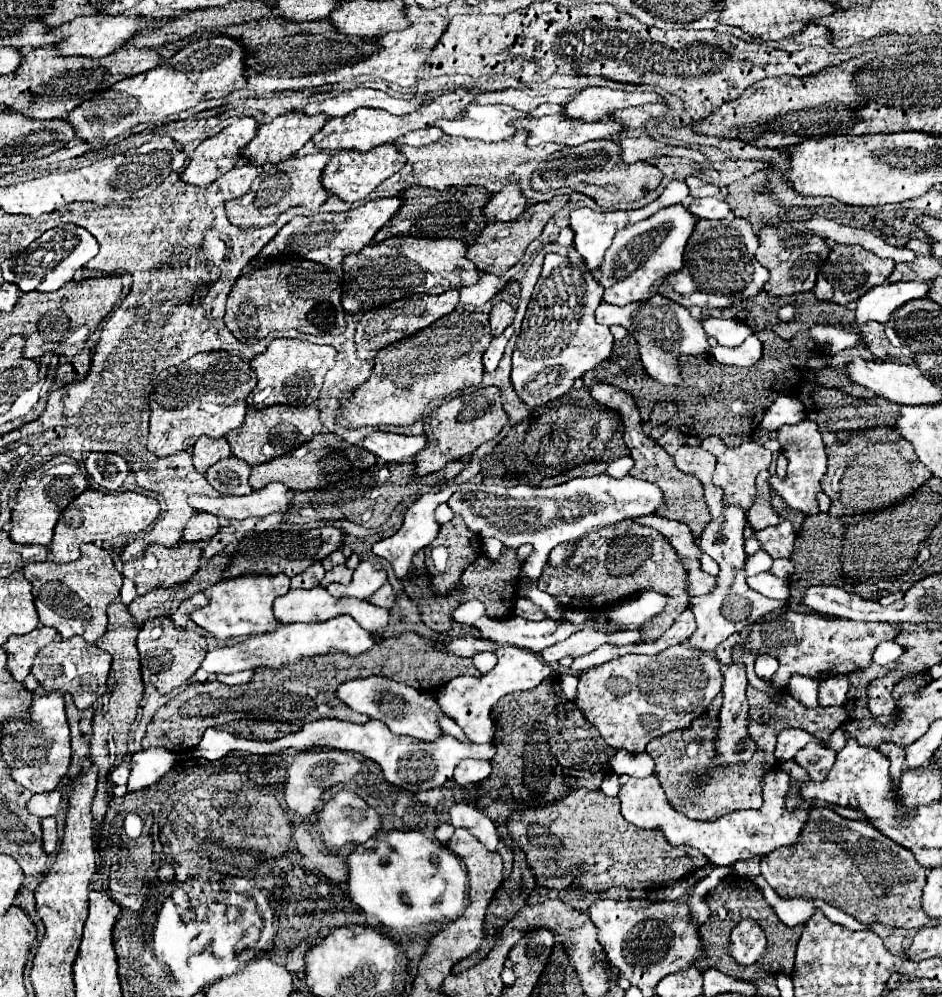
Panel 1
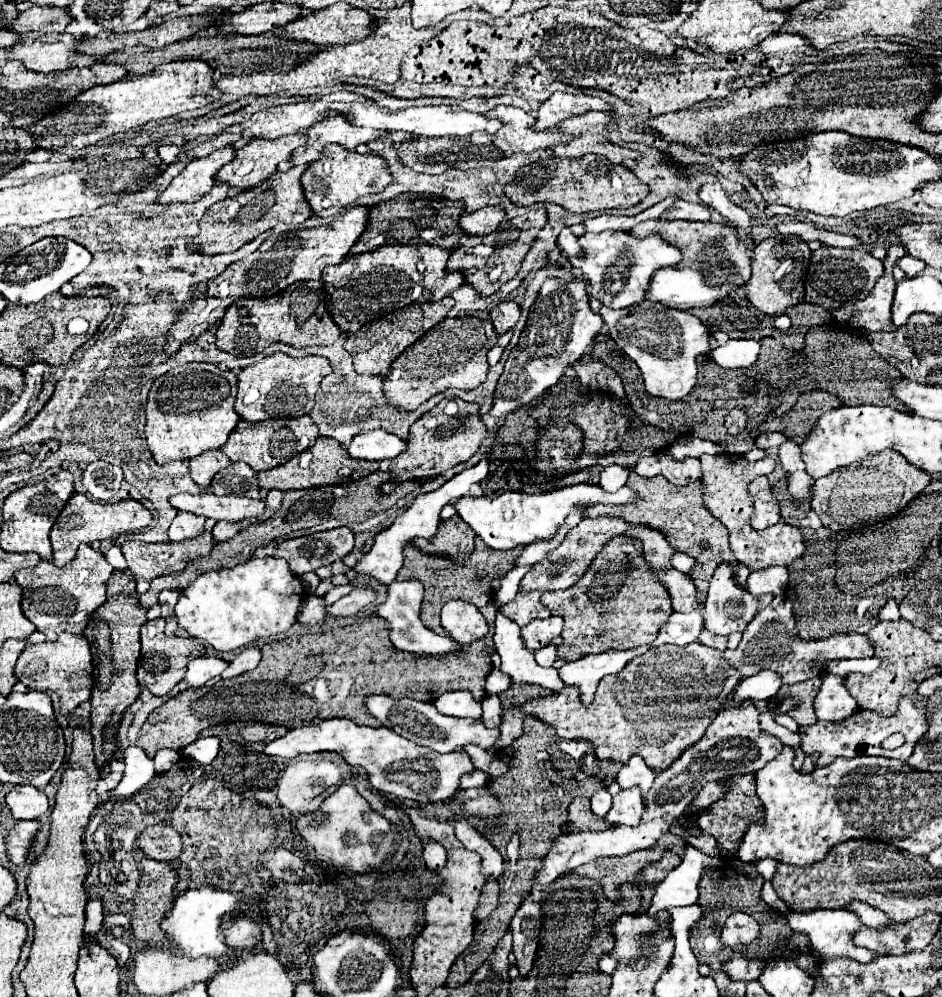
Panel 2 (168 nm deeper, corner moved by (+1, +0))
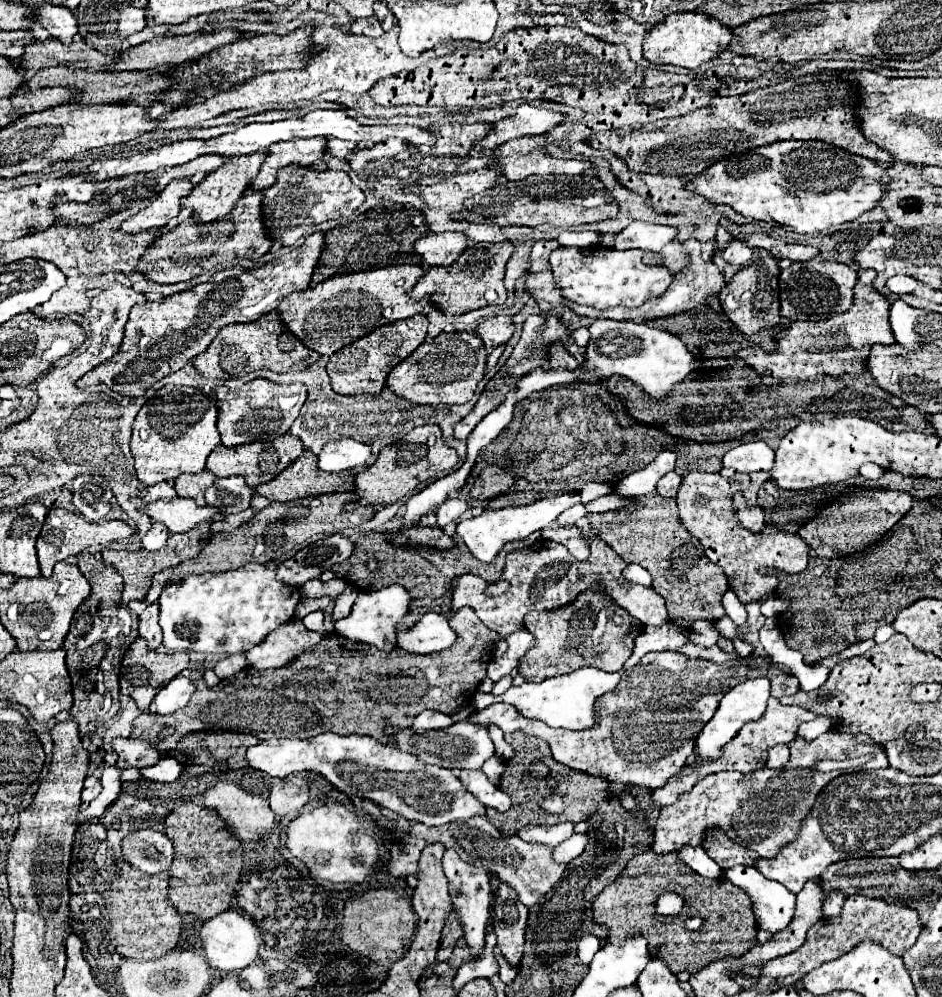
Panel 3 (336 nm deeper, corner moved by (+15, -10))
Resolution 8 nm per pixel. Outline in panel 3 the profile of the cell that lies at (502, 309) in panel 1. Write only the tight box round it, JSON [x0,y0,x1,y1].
[477,315,515,347]

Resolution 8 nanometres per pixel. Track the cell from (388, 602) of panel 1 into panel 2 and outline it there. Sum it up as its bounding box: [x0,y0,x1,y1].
[327,589,377,617]

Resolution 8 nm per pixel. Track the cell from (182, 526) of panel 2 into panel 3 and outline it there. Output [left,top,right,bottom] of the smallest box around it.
[141,523,169,551]

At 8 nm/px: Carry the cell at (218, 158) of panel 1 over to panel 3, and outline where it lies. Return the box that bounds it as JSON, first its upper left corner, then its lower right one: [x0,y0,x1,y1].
[119,179,193,233]

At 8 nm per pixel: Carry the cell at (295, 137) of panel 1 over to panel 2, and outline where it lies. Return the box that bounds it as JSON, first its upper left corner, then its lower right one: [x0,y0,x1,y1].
[215,133,307,189]

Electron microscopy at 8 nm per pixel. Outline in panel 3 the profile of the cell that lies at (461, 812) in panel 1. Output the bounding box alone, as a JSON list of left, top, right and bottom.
[443,849,491,959]

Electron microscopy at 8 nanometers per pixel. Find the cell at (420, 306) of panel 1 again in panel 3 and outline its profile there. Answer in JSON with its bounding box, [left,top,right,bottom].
[327,315,427,395]

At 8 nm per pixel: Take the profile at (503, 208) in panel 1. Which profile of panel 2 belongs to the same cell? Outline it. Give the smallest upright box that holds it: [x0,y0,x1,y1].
[459,205,507,235]

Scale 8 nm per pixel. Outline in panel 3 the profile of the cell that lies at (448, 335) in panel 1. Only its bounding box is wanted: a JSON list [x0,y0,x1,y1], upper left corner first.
[387,333,487,403]

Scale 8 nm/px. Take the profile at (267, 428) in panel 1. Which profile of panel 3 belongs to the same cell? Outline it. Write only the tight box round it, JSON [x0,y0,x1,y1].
[207,435,303,487]

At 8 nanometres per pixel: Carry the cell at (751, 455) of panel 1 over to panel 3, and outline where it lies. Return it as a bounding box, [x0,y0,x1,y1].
[677,471,809,603]

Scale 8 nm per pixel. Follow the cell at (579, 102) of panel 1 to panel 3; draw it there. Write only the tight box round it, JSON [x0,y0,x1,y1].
[479,103,565,149]

